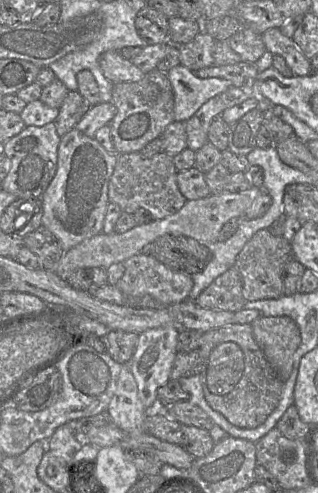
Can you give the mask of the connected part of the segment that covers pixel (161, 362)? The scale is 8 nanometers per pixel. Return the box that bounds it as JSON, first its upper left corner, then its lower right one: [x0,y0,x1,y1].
[128,326,181,411]

